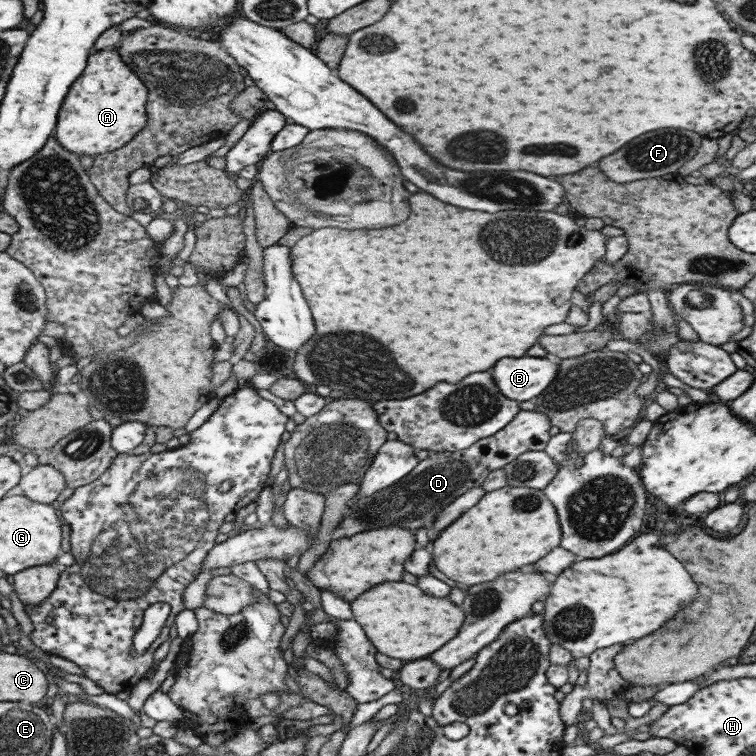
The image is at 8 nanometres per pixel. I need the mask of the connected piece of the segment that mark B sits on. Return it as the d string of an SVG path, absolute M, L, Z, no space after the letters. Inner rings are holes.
M545 357L503 358L491 368L492 384L509 400L533 400L553 381L557 364Z

